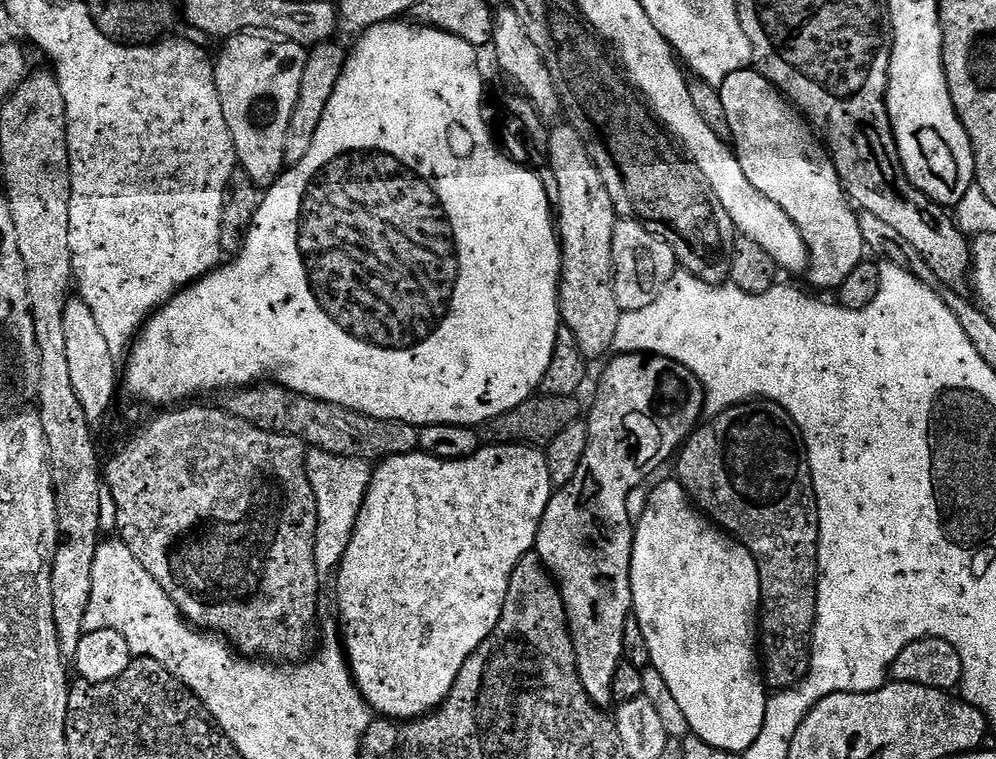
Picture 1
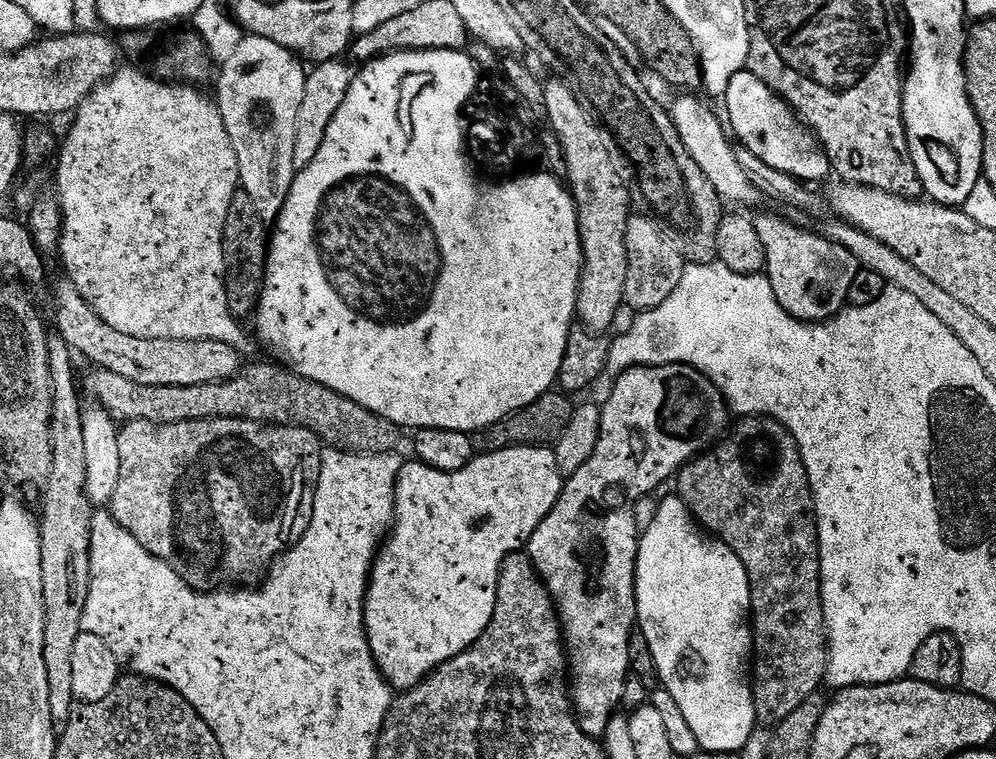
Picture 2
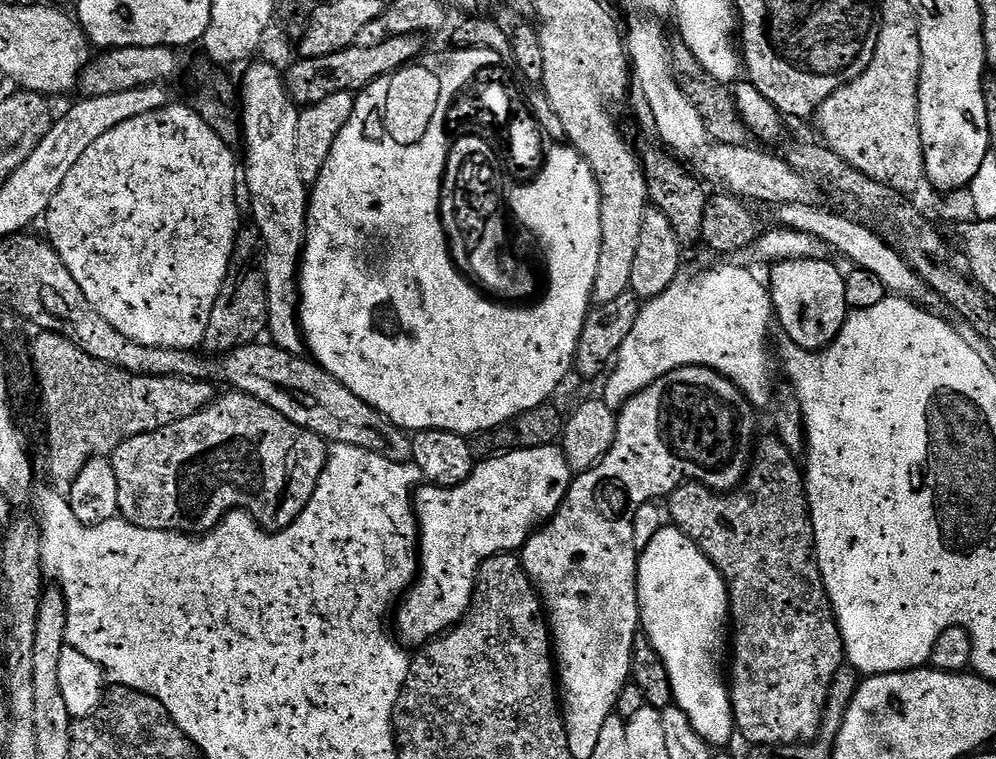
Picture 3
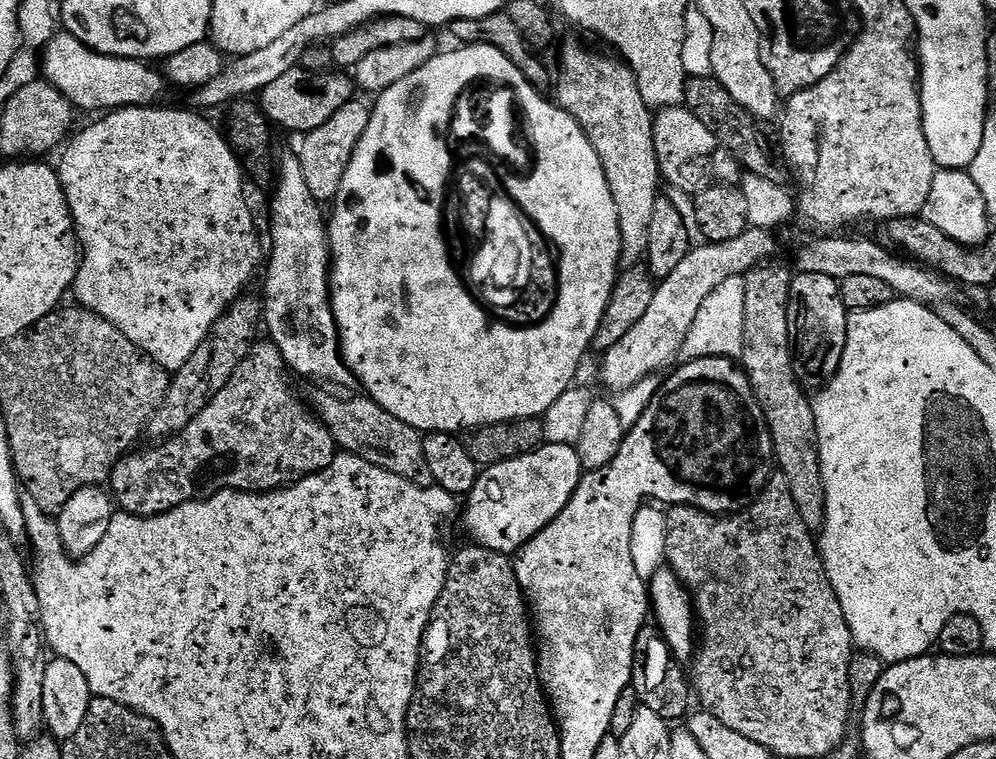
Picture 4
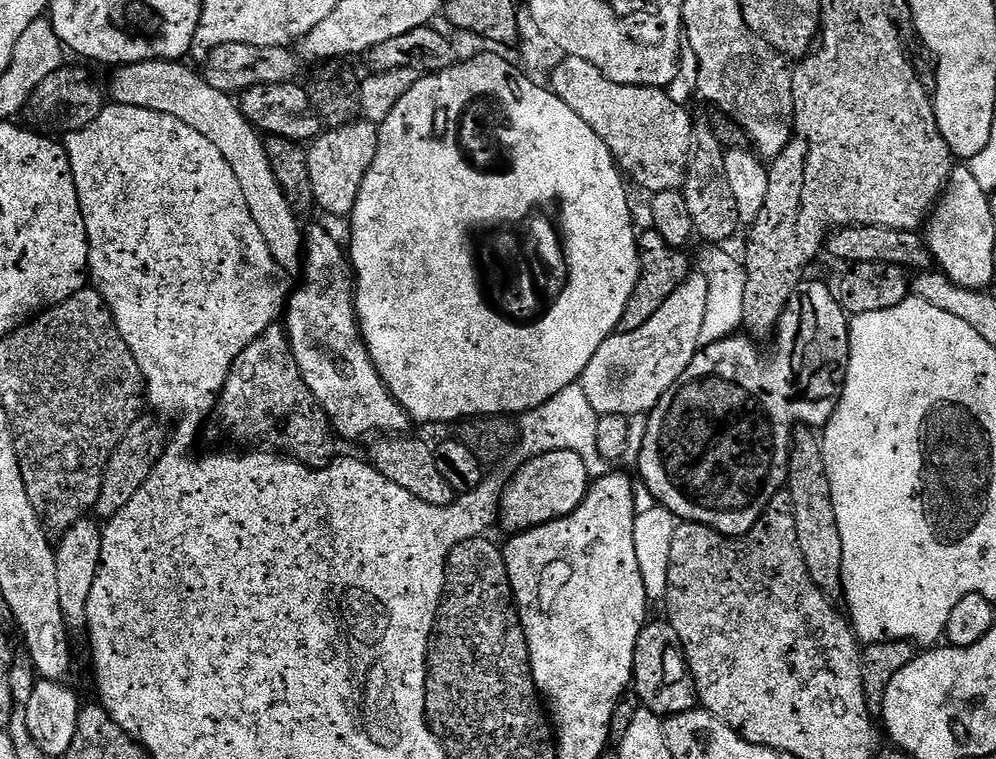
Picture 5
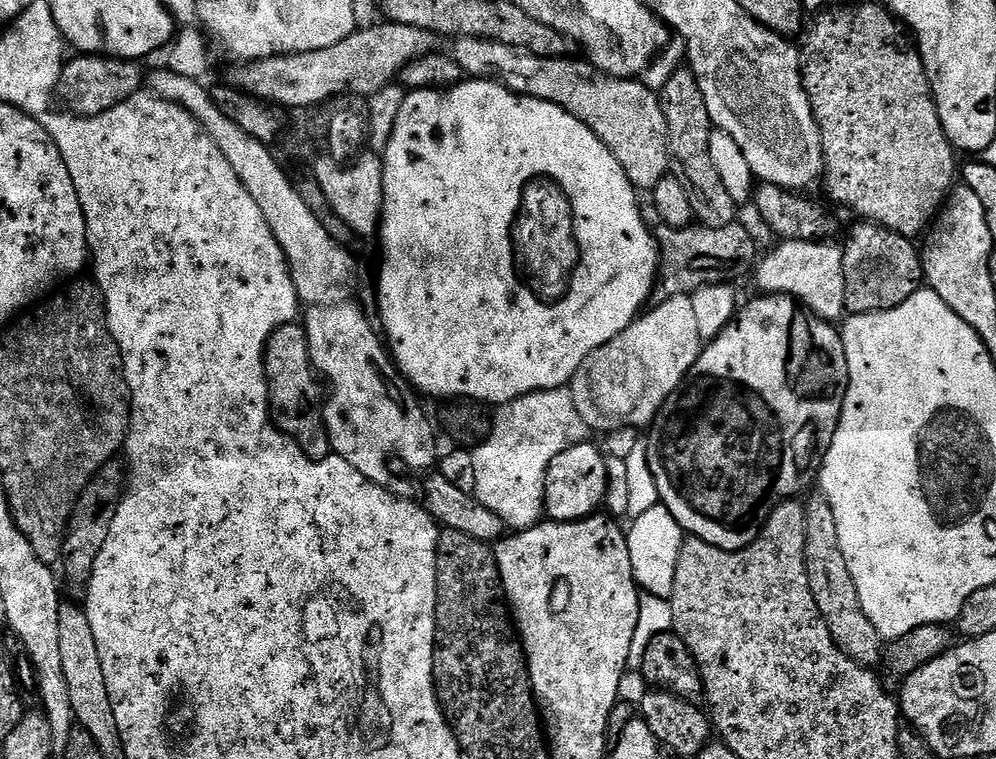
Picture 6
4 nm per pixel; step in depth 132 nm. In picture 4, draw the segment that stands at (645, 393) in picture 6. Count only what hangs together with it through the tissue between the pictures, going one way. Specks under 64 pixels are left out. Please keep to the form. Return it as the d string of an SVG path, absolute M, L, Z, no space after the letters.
M749 226L738 238L730 238L730 242L707 242L693 247L692 251L682 258L682 262L665 280L655 285L650 307L646 315L638 321L638 326L630 329L630 334L618 342L609 352L603 353L604 365L600 368L600 376L612 394L630 390L638 382L655 377L655 372L663 368L673 367L672 359L679 357L684 351L686 336L690 334L690 326L694 326L694 318L698 310L702 310L702 302L726 282L726 278L741 278L754 268L771 261L776 252L776 240L767 228Z

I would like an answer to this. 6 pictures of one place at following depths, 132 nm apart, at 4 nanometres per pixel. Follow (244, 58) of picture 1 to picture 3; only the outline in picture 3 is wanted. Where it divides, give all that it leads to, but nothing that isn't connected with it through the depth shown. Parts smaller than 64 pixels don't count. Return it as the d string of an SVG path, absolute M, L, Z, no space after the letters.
M252 64L248 68L248 73L244 76L244 81L238 84L238 104L242 109L242 149L248 157L242 160L242 180L248 183L248 196L252 199L252 216L254 226L260 231L262 241L262 267L264 269L264 281L268 284L268 330L267 335L271 343L276 347L286 350L295 356L304 356L306 352L306 341L304 331L300 328L300 305L298 303L298 273L300 271L300 261L302 259L302 241L306 235L306 225L308 222L308 198L310 195L309 185L302 182L302 174L298 174L298 162L294 158L294 146L296 145L296 135L298 134L298 118L300 112L298 105L288 92L286 76L283 71L279 72L272 64Z

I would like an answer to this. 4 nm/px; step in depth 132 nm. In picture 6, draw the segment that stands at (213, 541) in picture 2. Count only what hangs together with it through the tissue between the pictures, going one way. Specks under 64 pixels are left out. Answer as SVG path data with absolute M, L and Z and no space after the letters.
M303 323L284 324L269 338L264 350L264 367L270 415L276 427L285 432L310 460L324 460L333 455L328 427L324 425L322 392L320 396L320 388L316 385L318 373L312 367Z

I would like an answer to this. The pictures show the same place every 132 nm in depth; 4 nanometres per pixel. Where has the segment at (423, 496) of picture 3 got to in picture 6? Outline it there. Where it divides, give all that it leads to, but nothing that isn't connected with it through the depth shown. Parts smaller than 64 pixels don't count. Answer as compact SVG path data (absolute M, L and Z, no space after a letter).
M592 442L572 444L550 462L544 491L544 510L549 521L585 520L599 509L596 507L608 492L609 461L597 445L596 448Z

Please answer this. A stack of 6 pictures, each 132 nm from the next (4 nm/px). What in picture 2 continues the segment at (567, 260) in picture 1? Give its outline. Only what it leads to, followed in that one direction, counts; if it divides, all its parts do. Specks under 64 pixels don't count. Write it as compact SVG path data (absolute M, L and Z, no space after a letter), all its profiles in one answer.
M548 80L544 84L544 90L545 108L542 112L545 117L548 116L550 129L561 140L562 150L565 151L568 167L566 184L576 204L580 223L584 269L580 275L576 314L579 323L584 323L581 325L587 331L604 334L615 322L616 311L625 307L624 291L628 265L626 226L632 192L634 196L634 169L628 156L620 149L620 143L612 137L612 133L603 123L594 119L593 113L582 103L571 83Z

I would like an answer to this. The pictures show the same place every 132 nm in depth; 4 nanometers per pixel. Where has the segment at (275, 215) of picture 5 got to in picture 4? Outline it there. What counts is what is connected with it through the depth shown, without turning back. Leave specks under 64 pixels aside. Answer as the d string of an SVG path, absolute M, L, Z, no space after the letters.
M61 31L42 52L42 76L72 103L73 109L107 114L122 108L152 106L166 89L166 81L155 67L143 60L107 56L78 42L69 32Z

